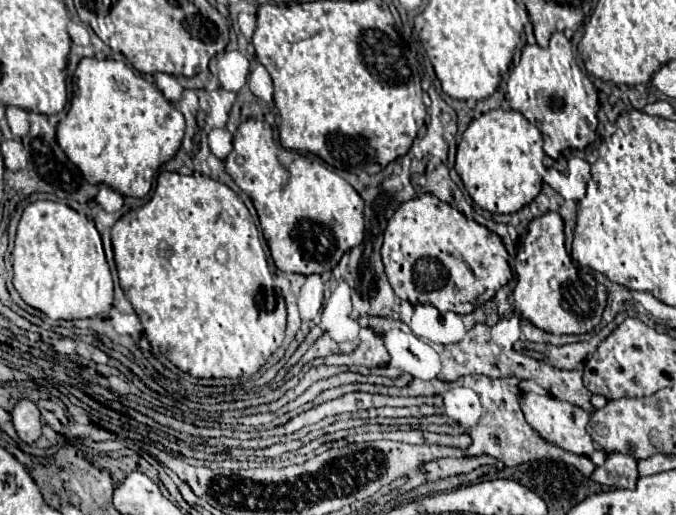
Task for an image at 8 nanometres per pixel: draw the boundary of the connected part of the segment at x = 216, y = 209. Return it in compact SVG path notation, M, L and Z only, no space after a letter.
M160 172L150 202L126 212L112 228L120 286L140 316L152 348L194 378L240 378L256 374L280 348L286 306L278 304L258 228L242 198L226 184L200 176Z

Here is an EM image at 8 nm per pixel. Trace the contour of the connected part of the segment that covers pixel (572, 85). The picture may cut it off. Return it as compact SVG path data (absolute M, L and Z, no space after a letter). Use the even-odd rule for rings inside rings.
M556 32L550 38L548 48L540 48L538 44L536 46L524 46L520 64L510 70L507 90L507 99L510 106L512 106L512 110L522 112L528 118L528 122L534 124L542 132L542 136L544 136L544 152L548 156L558 158L558 154L562 150L566 150L566 148L584 150L597 137L597 112L600 107L598 92L586 71L576 64L570 40L562 32Z

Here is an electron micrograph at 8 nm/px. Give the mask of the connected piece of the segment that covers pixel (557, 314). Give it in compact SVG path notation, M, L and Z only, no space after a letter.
M558 212L534 218L518 238L516 274L518 282L512 292L512 306L540 330L550 334L584 334L600 324L606 306L606 288L592 274L584 276L568 256L564 248L564 222Z

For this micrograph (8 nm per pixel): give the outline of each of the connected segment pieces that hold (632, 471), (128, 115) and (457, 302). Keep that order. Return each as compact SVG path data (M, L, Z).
M610 452L606 462L602 466L594 468L592 480L598 484L612 486L612 488L630 488L632 490L638 480L636 458L618 454L618 452Z
M96 58L80 60L74 72L72 104L66 118L60 120L58 124L56 140L90 184L106 184L118 190L122 196L144 198L152 186L156 170L168 160L172 160L174 154L178 152L182 136L184 136L182 114L164 98L164 94L154 84L146 82L124 62Z
M422 194L398 206L384 232L382 262L396 296L412 302L414 306L432 304L440 312L452 310L456 314L474 312L478 306L494 298L494 294L512 278L512 270L508 266L508 252L500 236L488 230L486 226L468 220L462 212L438 200L434 194Z

